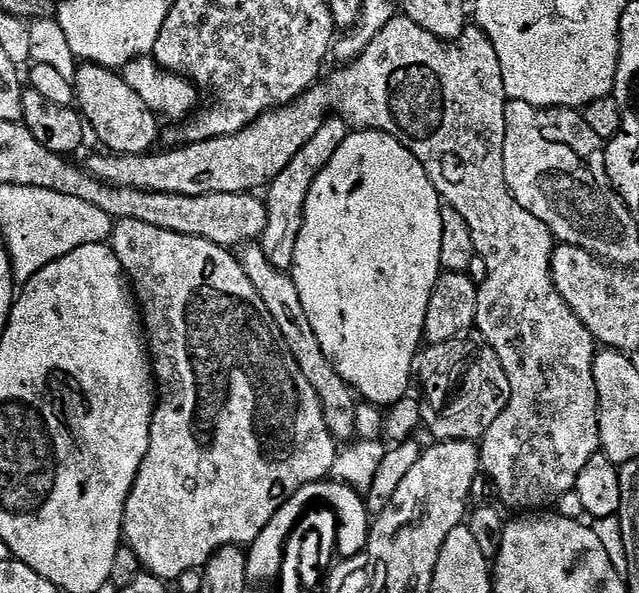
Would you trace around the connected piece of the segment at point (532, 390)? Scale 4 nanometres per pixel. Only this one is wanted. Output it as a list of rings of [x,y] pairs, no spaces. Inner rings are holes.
[[[397,17],[390,20],[381,29],[378,37],[374,37],[374,41],[370,41],[370,45],[366,45],[366,49],[356,60],[336,70],[340,71],[334,72],[329,79],[327,77],[321,78],[309,91],[302,93],[294,103],[288,103],[277,111],[265,111],[264,115],[254,120],[249,127],[233,135],[223,135],[197,143],[176,145],[171,149],[164,149],[168,151],[157,150],[155,153],[147,155],[103,153],[104,155],[96,155],[89,163],[86,163],[86,169],[96,179],[100,179],[103,183],[108,183],[112,187],[129,187],[130,189],[153,191],[154,193],[174,193],[186,197],[202,197],[214,193],[238,193],[242,195],[256,193],[267,188],[268,184],[274,181],[274,177],[278,177],[278,173],[282,173],[282,169],[286,169],[286,165],[290,165],[290,161],[298,153],[298,149],[302,149],[306,145],[306,141],[310,141],[310,137],[318,131],[320,124],[333,113],[343,119],[349,128],[381,131],[397,139],[420,162],[422,169],[426,169],[426,173],[430,177],[434,189],[440,194],[441,200],[447,206],[453,207],[458,213],[462,213],[462,221],[466,221],[466,225],[470,225],[470,237],[474,237],[474,249],[479,262],[484,262],[484,271],[488,274],[484,283],[482,279],[478,287],[478,313],[476,314],[475,330],[480,331],[481,337],[484,338],[481,340],[486,346],[494,349],[494,353],[498,353],[498,361],[502,361],[502,369],[506,369],[506,377],[510,381],[510,401],[498,417],[498,421],[494,421],[494,425],[490,425],[490,429],[484,434],[484,438],[479,444],[480,466],[483,474],[485,476],[488,474],[492,478],[492,483],[496,486],[501,501],[506,506],[513,507],[516,513],[532,513],[537,509],[551,508],[558,503],[563,494],[575,488],[578,475],[585,468],[586,463],[600,451],[600,402],[598,401],[598,389],[592,372],[598,354],[598,344],[586,329],[586,325],[582,325],[582,321],[578,321],[578,317],[572,312],[570,305],[566,305],[566,301],[562,301],[562,297],[554,285],[552,280],[554,240],[550,229],[542,221],[538,221],[538,217],[534,217],[534,213],[526,213],[526,209],[514,199],[510,189],[507,188],[506,177],[503,176],[503,138],[506,137],[504,105],[506,96],[502,85],[502,65],[498,65],[498,53],[494,53],[494,45],[488,40],[486,33],[475,25],[468,25],[457,39],[449,41],[439,39],[434,33],[427,32],[426,29],[407,17]]]

